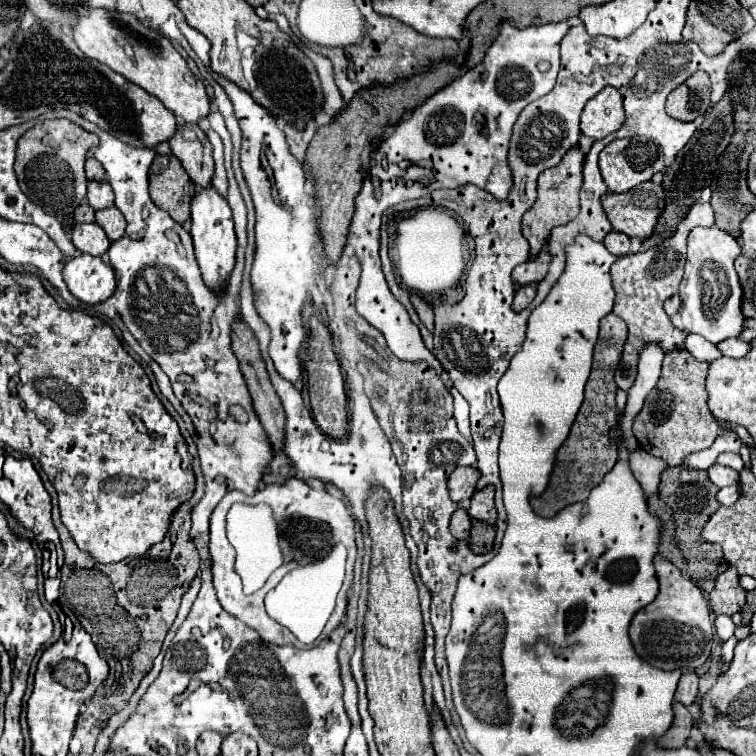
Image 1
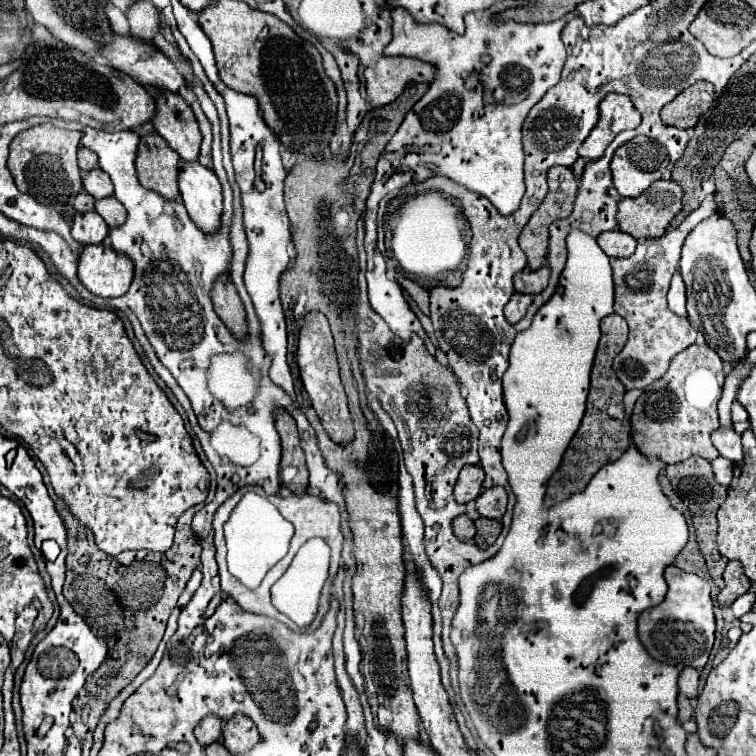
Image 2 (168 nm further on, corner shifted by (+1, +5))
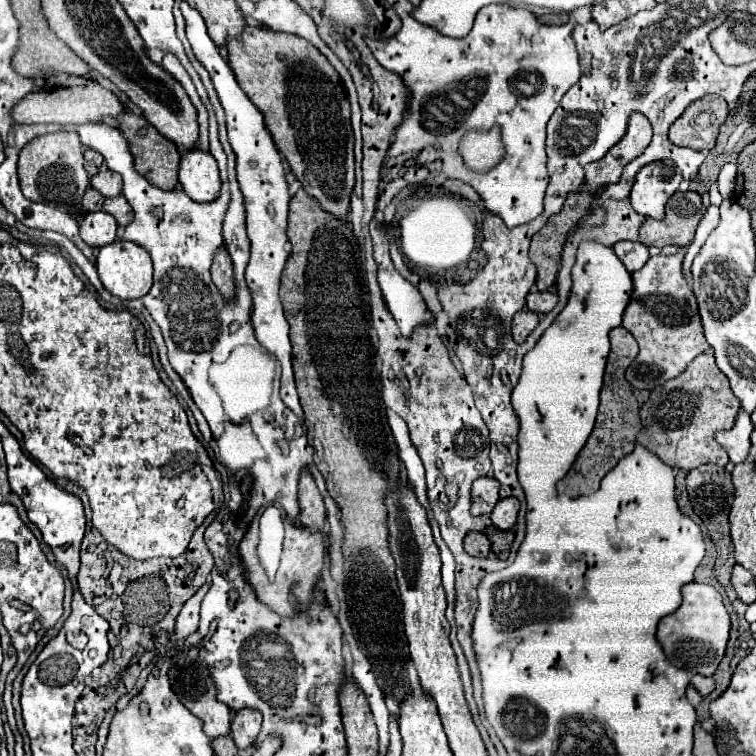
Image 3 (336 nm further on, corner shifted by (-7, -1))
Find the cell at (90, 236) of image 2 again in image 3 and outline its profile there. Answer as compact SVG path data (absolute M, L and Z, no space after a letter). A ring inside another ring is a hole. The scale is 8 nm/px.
M88 212L80 224L80 236L88 246L102 248L116 238L116 220L108 212Z

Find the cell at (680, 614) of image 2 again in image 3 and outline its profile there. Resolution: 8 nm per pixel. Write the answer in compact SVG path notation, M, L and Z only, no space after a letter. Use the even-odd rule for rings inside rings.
M690 582L682 588L682 594L682 606L674 614L660 620L656 634L658 642L662 644L668 660L678 668L692 670L702 676L712 676L726 652L730 638L730 614L726 612L722 596L714 586Z

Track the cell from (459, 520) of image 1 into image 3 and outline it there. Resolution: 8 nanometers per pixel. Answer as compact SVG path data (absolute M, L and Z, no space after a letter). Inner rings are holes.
M470 532L464 540L464 548L476 558L486 558L490 552L490 540L482 532Z

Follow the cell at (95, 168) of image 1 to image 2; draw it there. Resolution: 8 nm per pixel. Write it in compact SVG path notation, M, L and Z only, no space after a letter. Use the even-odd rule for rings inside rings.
M80 148L78 150L78 166L82 172L90 172L92 168L96 168L98 160L96 160L96 154L90 152L88 148Z

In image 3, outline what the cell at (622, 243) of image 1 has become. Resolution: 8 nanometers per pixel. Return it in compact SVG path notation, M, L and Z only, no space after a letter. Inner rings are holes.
M618 242L618 244L614 244L614 252L624 262L628 272L640 270L650 258L648 246L644 246L642 242Z

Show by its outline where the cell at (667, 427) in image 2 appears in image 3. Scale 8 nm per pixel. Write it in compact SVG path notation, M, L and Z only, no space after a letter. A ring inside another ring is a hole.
M708 350L694 358L678 378L672 378L650 392L648 402L640 408L642 430L638 432L638 444L658 454L658 458L672 468L692 470L708 462L726 466L726 450L716 442L714 434L718 430L730 430L734 426L738 410L738 398L730 392L730 382L716 366L712 350ZM704 388L712 388L716 392L716 400L706 406L702 406L700 402L700 392Z

